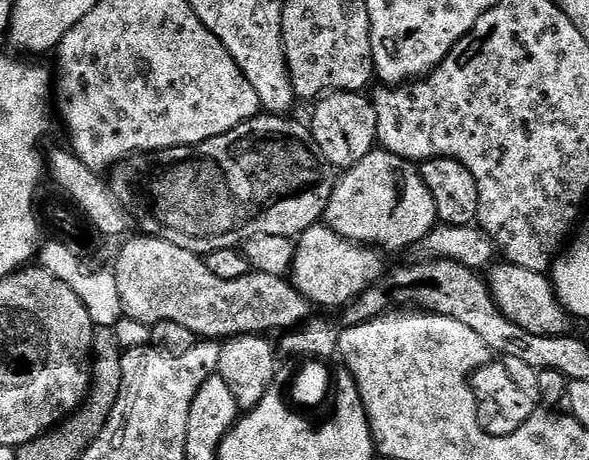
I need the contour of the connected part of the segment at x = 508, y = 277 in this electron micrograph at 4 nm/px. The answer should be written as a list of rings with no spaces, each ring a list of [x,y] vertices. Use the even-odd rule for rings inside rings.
[[[507,261],[500,263],[498,267],[493,266],[487,272],[489,275],[486,275],[488,288],[498,309],[502,309],[502,313],[506,313],[506,317],[510,317],[514,325],[522,325],[526,333],[538,333],[538,337],[569,334],[570,316],[568,310],[560,304],[560,298],[556,295],[556,288],[552,286],[551,278],[542,271],[522,269]]]

